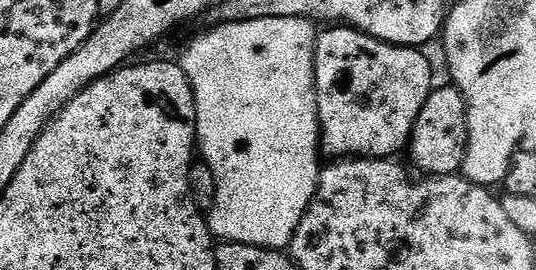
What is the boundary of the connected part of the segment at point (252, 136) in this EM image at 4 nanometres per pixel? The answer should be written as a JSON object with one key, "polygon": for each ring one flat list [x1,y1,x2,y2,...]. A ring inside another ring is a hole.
{"polygon":[[296,17,295,19,255,19,254,21,244,21,243,23,227,23,226,25,214,25,206,28,206,33,201,33,189,46,185,49,185,54,179,58,181,70,187,75,187,79,193,88,195,95,195,115,197,116,197,143,196,148,203,156,204,164,211,167,211,171,215,175,215,203,211,210,211,231,218,242,234,241,235,243,243,243,251,247,263,247,264,249,276,249,278,251,288,250,291,239,295,235,295,231,299,227,299,223,303,219,303,215,307,211,307,207,315,199,317,194,317,184,321,178,321,170,323,168,321,149,321,124,319,123,319,111,317,110,317,80,315,79,315,47,317,46,318,26,314,22,309,21,306,17]]}

